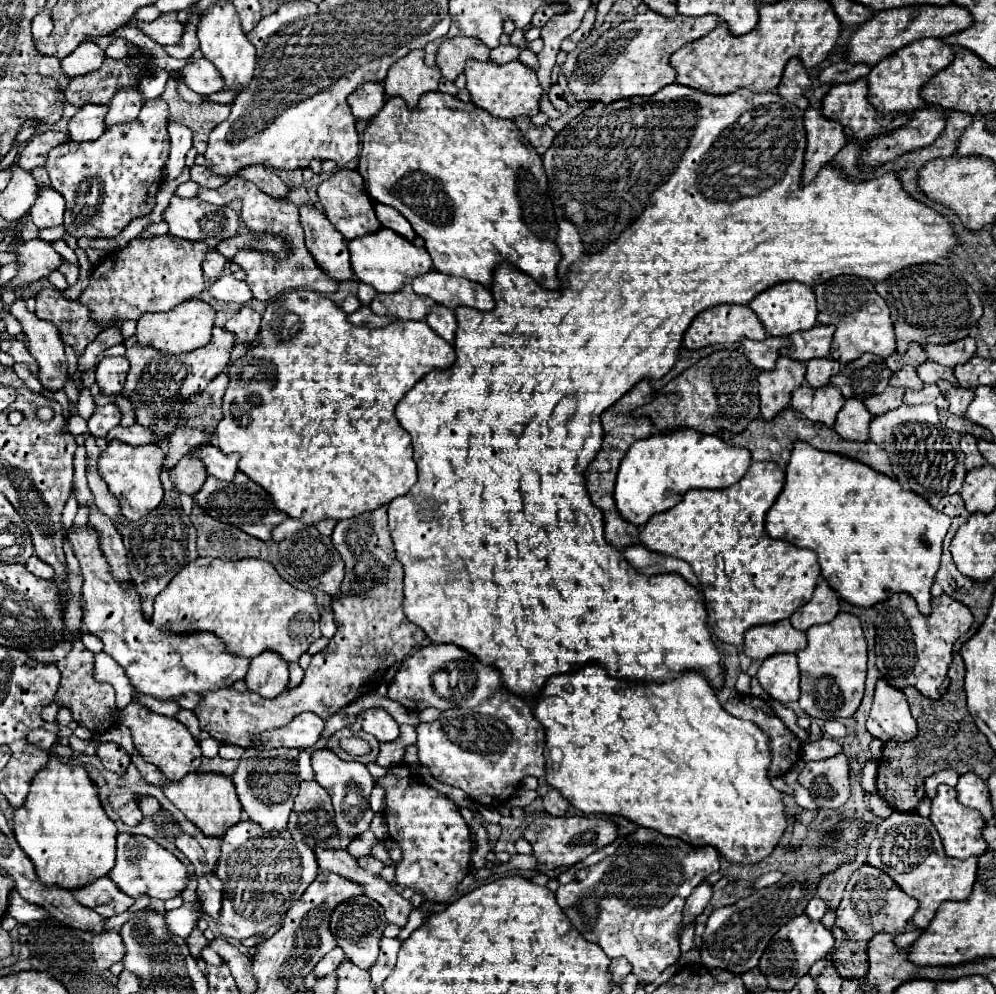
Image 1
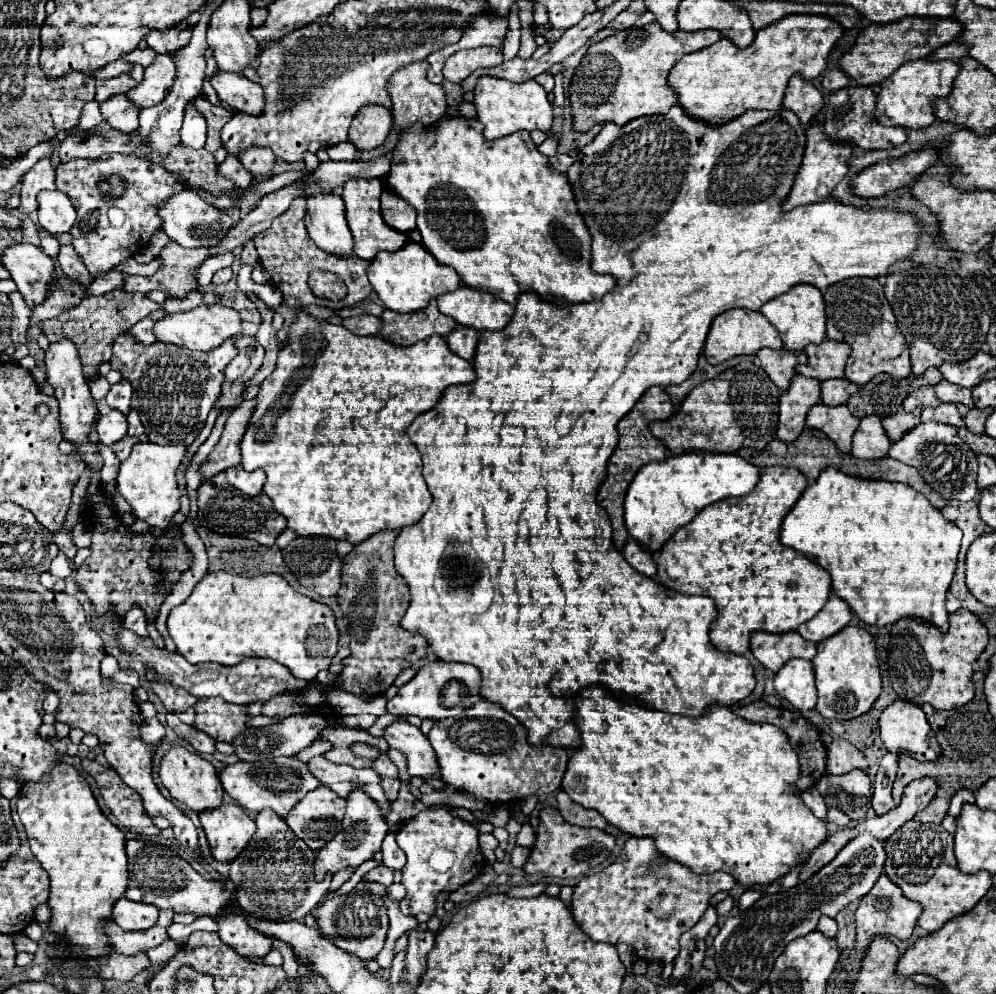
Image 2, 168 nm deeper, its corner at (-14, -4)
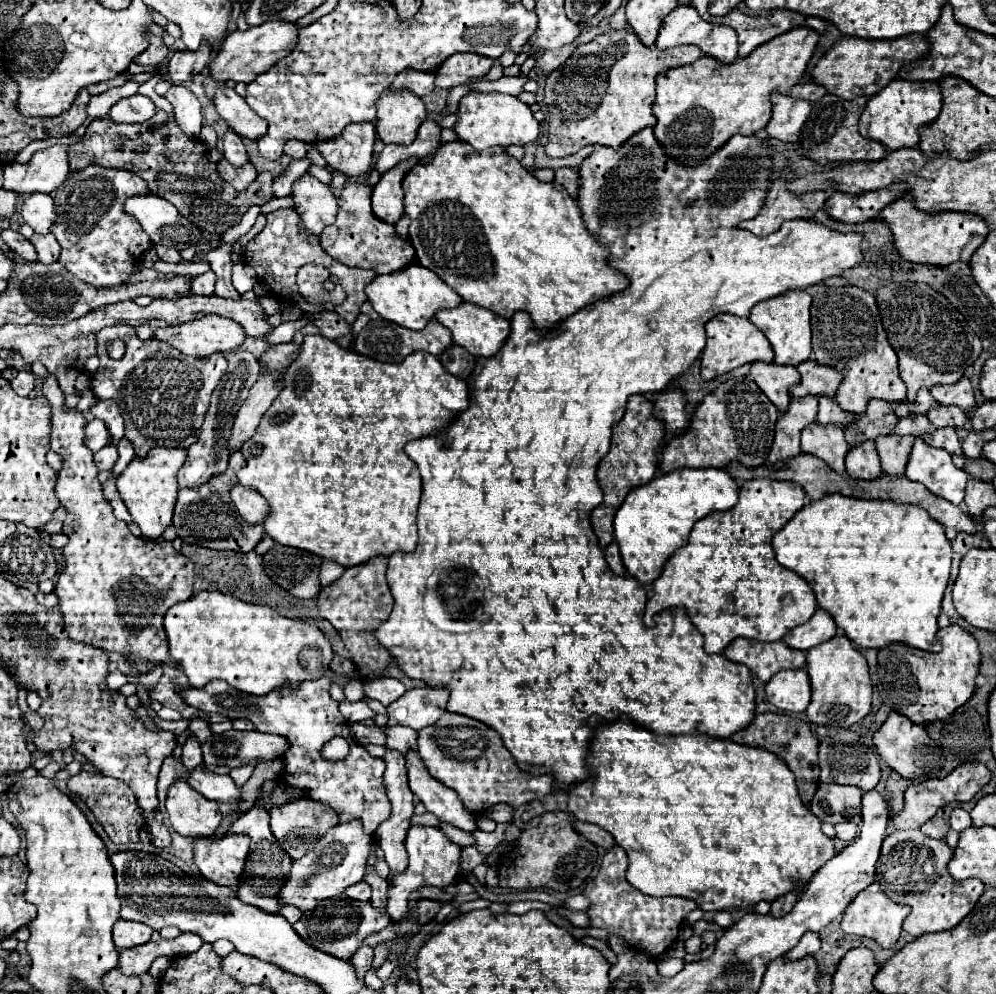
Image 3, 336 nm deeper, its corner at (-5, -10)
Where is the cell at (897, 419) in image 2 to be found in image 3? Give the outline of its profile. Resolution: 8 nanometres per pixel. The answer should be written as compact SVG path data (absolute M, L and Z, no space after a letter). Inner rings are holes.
M885 435L875 441L875 447L879 451L883 473L889 477L905 475L905 463L909 459L909 451L913 449L913 437L897 437L897 435Z

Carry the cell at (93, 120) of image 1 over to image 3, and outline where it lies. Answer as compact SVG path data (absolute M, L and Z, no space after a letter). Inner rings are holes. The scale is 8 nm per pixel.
M133 95L115 103L109 111L109 119L115 123L143 123L157 113L155 103L145 95Z

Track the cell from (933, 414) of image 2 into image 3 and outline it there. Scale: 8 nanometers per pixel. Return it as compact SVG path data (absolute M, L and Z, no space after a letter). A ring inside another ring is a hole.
M951 427L935 429L933 433L925 433L925 435L923 435L923 441L925 441L925 443L931 443L933 447L945 449L945 451L951 453L951 455L963 455L959 437L957 437L955 429L951 429Z

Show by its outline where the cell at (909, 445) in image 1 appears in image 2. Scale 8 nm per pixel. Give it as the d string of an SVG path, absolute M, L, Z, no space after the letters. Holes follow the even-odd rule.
M920 423L910 433L902 435L898 441L890 443L890 453L892 459L898 459L906 465L916 467L922 473L922 479L934 489L940 497L946 499L956 499L960 503L974 501L980 491L976 485L976 453L968 449L968 445L958 437L958 429L942 423Z

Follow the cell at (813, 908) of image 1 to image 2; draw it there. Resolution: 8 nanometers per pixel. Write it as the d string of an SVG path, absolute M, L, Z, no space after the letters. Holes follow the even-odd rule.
M822 917L820 923L818 923L818 931L822 931L826 937L836 937L836 931L838 931L838 925L832 917Z

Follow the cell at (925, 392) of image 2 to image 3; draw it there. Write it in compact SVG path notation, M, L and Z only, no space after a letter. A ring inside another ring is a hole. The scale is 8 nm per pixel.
M909 415L905 419L901 419L895 427L895 435L913 435L919 437L923 433L933 431L935 427L929 423L927 415Z

